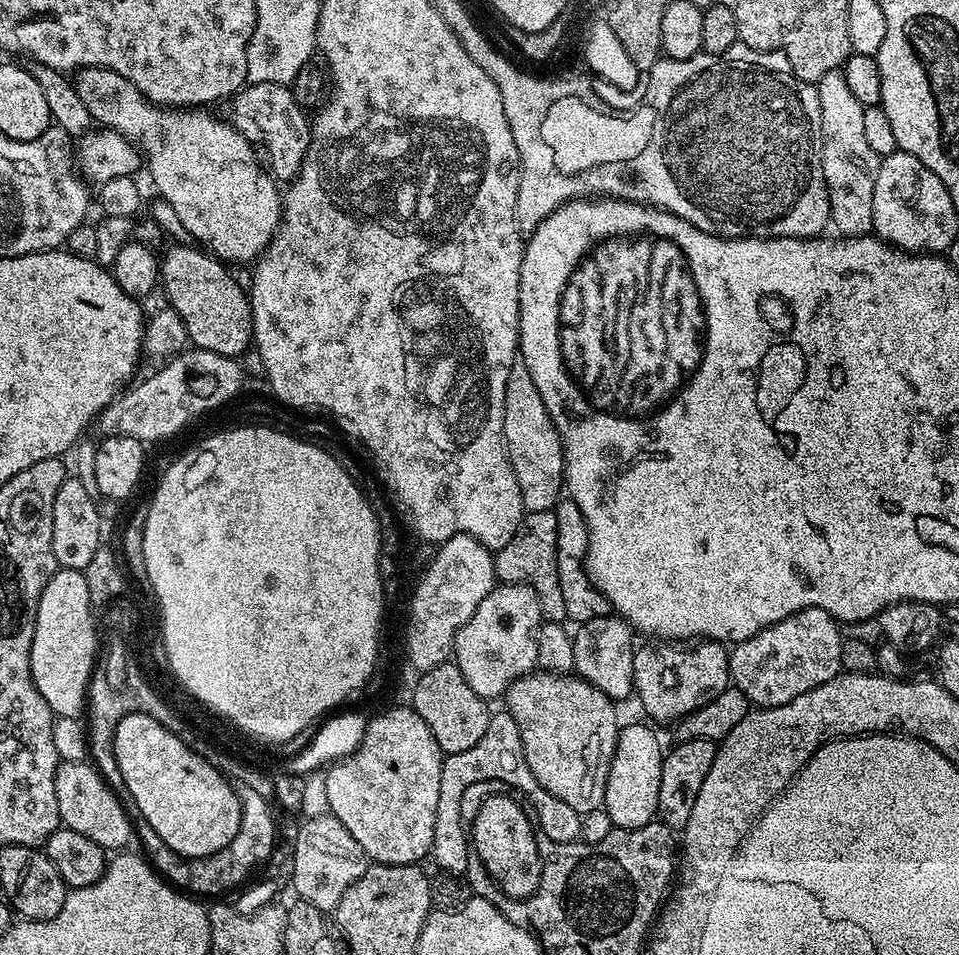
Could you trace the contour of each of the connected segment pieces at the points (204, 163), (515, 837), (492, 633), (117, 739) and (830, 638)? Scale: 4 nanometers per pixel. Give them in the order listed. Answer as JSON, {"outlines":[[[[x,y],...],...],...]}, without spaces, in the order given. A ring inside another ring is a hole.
{"outlines":[[[[82,68],[75,73],[74,83],[78,94],[85,104],[86,110],[90,110],[93,121],[100,128],[110,128],[112,131],[122,134],[127,140],[138,142],[139,151],[142,153],[143,159],[148,164],[148,172],[152,175],[152,184],[160,191],[160,196],[166,203],[172,207],[172,212],[176,215],[176,220],[193,236],[191,239],[195,241],[201,249],[207,250],[217,260],[229,265],[248,264],[260,259],[260,256],[268,248],[272,235],[276,233],[276,227],[280,224],[282,215],[282,192],[278,187],[277,181],[274,179],[273,173],[267,167],[259,164],[258,158],[255,157],[255,150],[252,141],[248,140],[236,129],[227,119],[219,120],[216,116],[211,116],[208,110],[173,110],[171,107],[161,107],[159,104],[151,104],[147,98],[140,93],[135,86],[126,78],[122,78],[122,74],[118,74],[109,68]]],[[[512,794],[488,796],[486,802],[478,806],[470,821],[470,848],[475,859],[482,861],[490,878],[507,896],[525,900],[533,896],[540,885],[540,841],[533,817],[526,811],[525,805],[515,795],[508,795]]],[[[497,583],[482,602],[478,602],[478,610],[470,614],[470,618],[458,630],[456,641],[452,647],[452,656],[458,670],[462,670],[462,678],[470,682],[470,690],[478,694],[486,702],[493,702],[507,693],[509,686],[515,681],[527,676],[537,667],[538,646],[536,645],[537,629],[542,624],[540,607],[538,606],[538,594],[525,584],[501,584]]],[[[127,712],[114,730],[114,758],[118,758],[118,770],[122,770],[122,778],[126,778],[126,790],[130,790],[132,800],[138,802],[142,818],[150,822],[154,834],[158,834],[177,857],[196,860],[230,846],[245,813],[240,809],[240,792],[232,789],[235,788],[233,781],[210,762],[204,761],[187,739],[179,740],[176,736],[179,735],[164,728],[163,723],[153,716],[144,712]]],[[[807,608],[735,645],[728,658],[728,674],[749,705],[756,708],[782,706],[798,698],[798,694],[806,694],[806,690],[814,690],[814,686],[822,686],[822,682],[830,682],[830,678],[840,675],[843,645],[838,621],[826,614],[826,610]]]]}

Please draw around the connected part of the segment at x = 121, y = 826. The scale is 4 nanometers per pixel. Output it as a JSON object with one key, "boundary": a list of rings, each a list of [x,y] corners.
{"boundary":[[[61,760],[56,768],[54,790],[58,794],[58,810],[63,827],[78,830],[78,834],[90,838],[90,842],[98,842],[98,846],[105,850],[124,850],[129,847],[128,839],[133,839],[134,829],[124,811],[124,805],[116,793],[110,791],[107,782],[100,776],[100,771],[88,760]]]}

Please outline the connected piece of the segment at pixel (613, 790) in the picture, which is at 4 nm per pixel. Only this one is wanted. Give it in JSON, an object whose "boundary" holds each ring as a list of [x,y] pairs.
{"boundary":[[[624,724],[616,739],[614,758],[610,762],[610,770],[606,778],[606,794],[603,809],[608,812],[610,822],[618,828],[637,828],[653,823],[657,819],[658,785],[662,782],[662,762],[666,755],[665,749],[660,749],[660,740],[656,737],[657,729],[644,724]]]}

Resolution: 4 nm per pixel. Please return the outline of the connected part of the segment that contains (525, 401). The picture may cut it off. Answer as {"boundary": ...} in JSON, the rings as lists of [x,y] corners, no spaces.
{"boundary":[[[522,362],[513,364],[506,378],[504,449],[508,451],[508,461],[514,470],[514,478],[518,478],[518,490],[522,494],[522,506],[525,512],[553,511],[565,491],[564,451],[558,430],[546,410],[546,402],[542,402],[542,394],[538,394],[538,386],[534,386],[534,378],[530,378],[530,370],[526,370],[526,366]]]}

